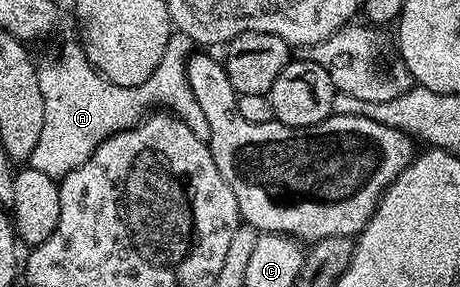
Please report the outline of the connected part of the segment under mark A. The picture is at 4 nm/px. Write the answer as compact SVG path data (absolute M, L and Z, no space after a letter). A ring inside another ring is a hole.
M172 33L164 55L161 56L160 63L157 64L153 74L136 87L119 87L95 70L78 41L65 43L56 58L43 63L40 61L37 66L41 95L44 97L44 127L41 138L29 159L30 169L45 172L45 176L62 180L66 174L73 172L73 168L81 168L81 164L85 164L85 160L89 160L89 156L97 152L97 148L106 138L112 138L113 135L120 134L122 130L130 130L132 126L139 125L145 115L156 108L162 108L180 118L197 137L204 140L210 139L209 120L205 120L205 112L201 112L201 104L197 104L197 96L193 96L187 79L187 60L192 53L191 37L188 34Z

